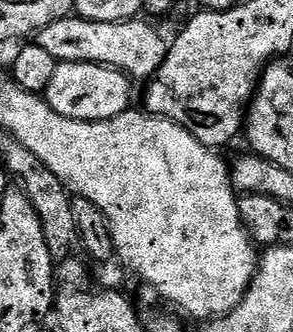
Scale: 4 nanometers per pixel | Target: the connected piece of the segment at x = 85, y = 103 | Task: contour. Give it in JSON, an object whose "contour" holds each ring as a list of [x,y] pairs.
{"contour":[[[61,62],[55,67],[45,97],[53,112],[69,120],[96,122],[109,120],[129,109],[132,105],[131,86],[132,79],[111,66],[98,66],[96,62]]]}

